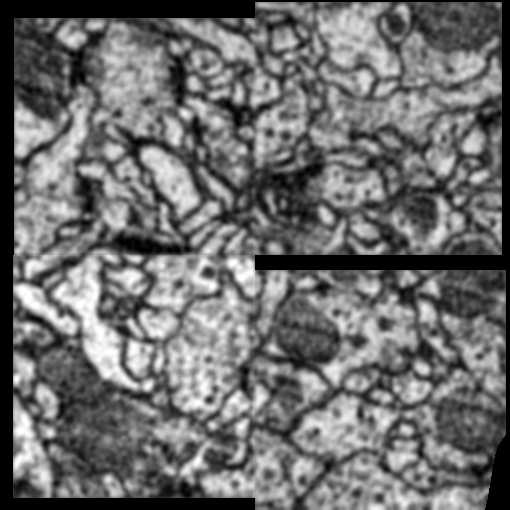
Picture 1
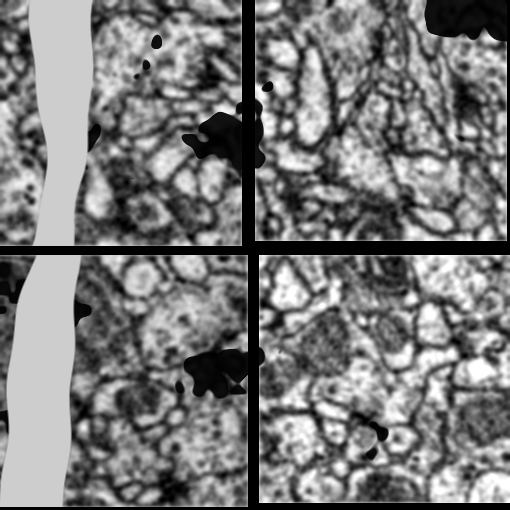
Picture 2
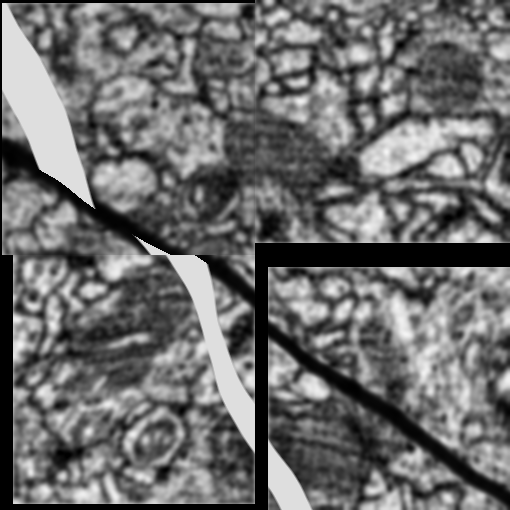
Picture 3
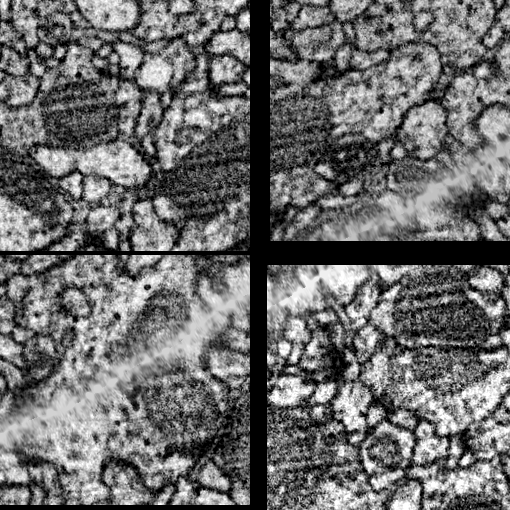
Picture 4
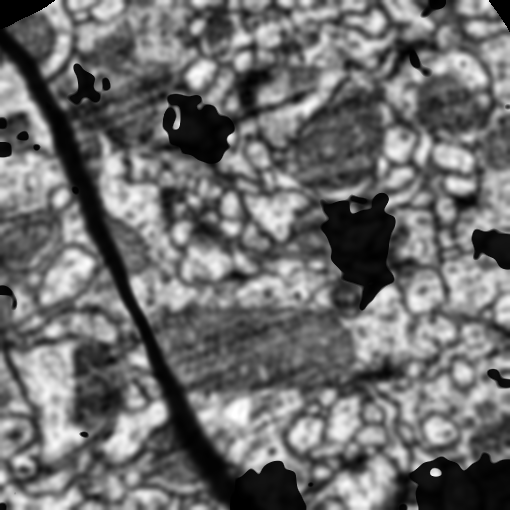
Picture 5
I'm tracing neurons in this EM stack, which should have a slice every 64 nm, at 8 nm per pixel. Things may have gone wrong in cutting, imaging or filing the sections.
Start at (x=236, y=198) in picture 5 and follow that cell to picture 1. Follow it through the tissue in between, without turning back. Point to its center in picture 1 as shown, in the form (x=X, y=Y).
(x=181, y=273)

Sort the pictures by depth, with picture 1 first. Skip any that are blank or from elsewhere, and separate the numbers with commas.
1, 2, 3, 4, 5

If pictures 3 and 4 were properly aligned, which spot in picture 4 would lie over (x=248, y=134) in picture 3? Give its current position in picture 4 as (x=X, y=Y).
(x=297, y=112)

